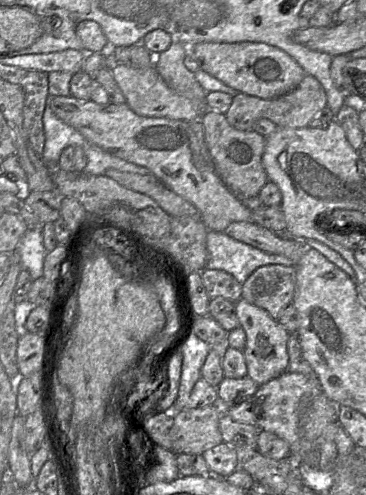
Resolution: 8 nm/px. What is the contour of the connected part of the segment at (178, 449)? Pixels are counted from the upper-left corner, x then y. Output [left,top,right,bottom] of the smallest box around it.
[169,404,224,454]

